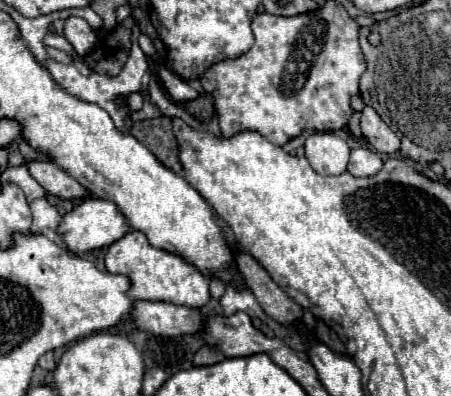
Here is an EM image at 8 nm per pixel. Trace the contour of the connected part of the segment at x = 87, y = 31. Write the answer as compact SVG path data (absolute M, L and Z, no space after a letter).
M76 16L66 20L64 38L74 46L74 50L78 52L80 58L86 58L94 50L96 42L98 42L98 38L92 32L92 28L88 26L88 22L82 20L82 18L76 18Z

